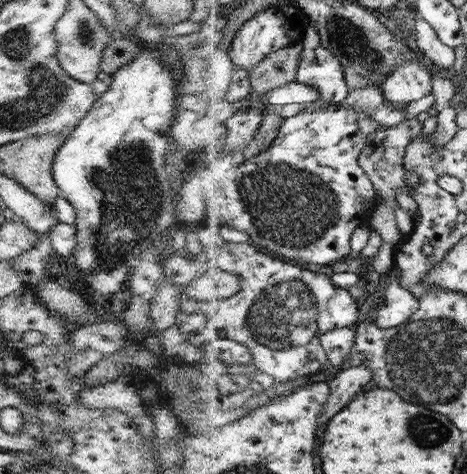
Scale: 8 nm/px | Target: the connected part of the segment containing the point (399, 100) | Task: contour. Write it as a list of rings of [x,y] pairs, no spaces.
[[[402,63],[382,82],[386,98],[392,105],[406,104],[435,94],[432,71],[424,63]]]

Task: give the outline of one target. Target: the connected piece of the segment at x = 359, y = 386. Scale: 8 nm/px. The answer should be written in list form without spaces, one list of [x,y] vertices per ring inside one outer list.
[[[363,365],[340,370],[331,381],[331,399],[324,407],[324,414],[320,415],[320,428],[328,426],[330,420],[344,410],[344,404],[350,404],[372,379],[374,372]]]

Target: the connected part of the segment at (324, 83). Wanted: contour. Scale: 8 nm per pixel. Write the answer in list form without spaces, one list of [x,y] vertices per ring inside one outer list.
[[[310,22],[308,32],[303,40],[305,49],[302,54],[298,82],[308,84],[320,90],[322,100],[330,103],[345,103],[351,94],[352,89],[346,82],[346,70],[340,58],[323,46],[320,25]]]

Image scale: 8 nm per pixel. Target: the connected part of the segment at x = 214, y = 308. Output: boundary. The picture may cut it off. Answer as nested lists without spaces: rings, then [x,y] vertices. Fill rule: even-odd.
[[[214,237],[208,239],[203,250],[196,253],[171,252],[164,260],[162,267],[163,278],[172,280],[178,288],[178,314],[176,325],[186,335],[186,339],[192,350],[200,349],[205,340],[214,338],[230,339],[244,344],[255,355],[255,370],[262,374],[276,377],[278,381],[298,378],[298,376],[318,374],[331,363],[324,349],[322,338],[328,335],[332,329],[346,329],[358,323],[360,318],[360,306],[358,299],[350,294],[348,289],[335,283],[333,277],[324,273],[312,272],[312,270],[300,267],[300,263],[290,262],[285,258],[269,255],[258,248],[254,242],[243,243],[220,242]],[[210,269],[224,269],[233,275],[240,277],[244,285],[240,292],[234,293],[223,302],[204,302],[192,299],[186,293],[186,286],[201,273]]]

